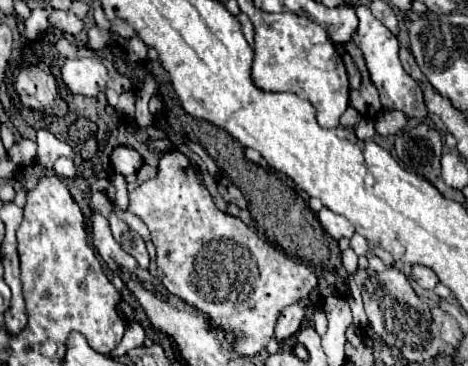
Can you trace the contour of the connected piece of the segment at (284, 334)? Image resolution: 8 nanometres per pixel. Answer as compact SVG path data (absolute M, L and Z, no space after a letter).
M295 303L288 308L284 308L284 312L280 314L278 318L278 324L276 324L276 334L274 338L278 342L284 342L284 340L292 340L294 334L300 330L304 322L304 308Z

